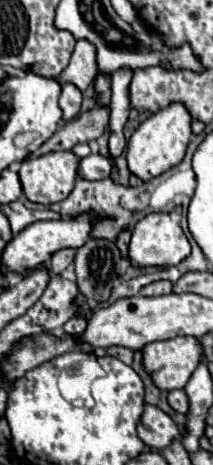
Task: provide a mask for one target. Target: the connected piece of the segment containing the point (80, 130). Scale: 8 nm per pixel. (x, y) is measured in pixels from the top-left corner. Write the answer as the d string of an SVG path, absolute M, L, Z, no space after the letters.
M96 106L94 110L80 114L78 118L74 118L66 124L60 124L56 134L26 158L38 158L38 156L42 156L46 152L54 152L54 150L72 150L72 146L78 142L90 142L92 138L98 138L104 132L104 128L108 126L108 116L110 116L108 108Z

